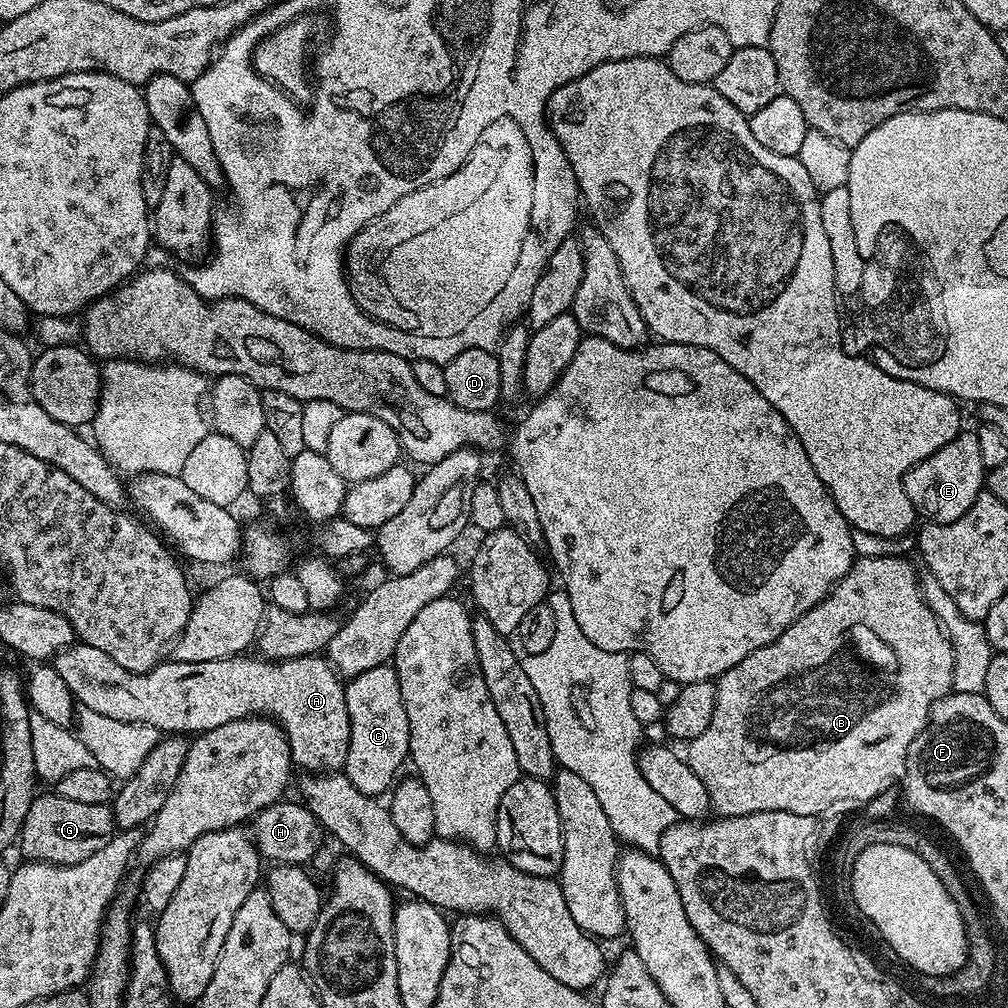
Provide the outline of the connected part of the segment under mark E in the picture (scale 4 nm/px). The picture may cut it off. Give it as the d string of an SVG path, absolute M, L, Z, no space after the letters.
M972 430L961 431L959 436L946 442L942 450L930 454L930 458L918 462L904 475L906 498L910 498L917 513L925 521L933 524L949 524L962 518L962 514L966 514L966 510L974 506L985 484L986 469L976 432Z

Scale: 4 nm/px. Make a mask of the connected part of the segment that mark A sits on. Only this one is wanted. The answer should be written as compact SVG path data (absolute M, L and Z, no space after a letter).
M73 642L54 657L54 666L58 670L58 674L62 674L62 682L66 682L66 686L70 686L72 698L76 701L77 705L80 708L94 710L97 714L106 714L106 718L118 718L118 722L149 724L150 726L159 728L161 733L164 734L189 734L188 732L199 734L206 730L214 730L226 722L234 722L238 719L236 708L244 708L240 710L251 710L253 713L265 718L271 718L283 728L284 733L288 736L288 745L292 751L292 763L297 769L304 768L300 770L308 774L340 772L346 762L346 754L350 750L350 714L346 710L345 685L342 683L336 669L320 654L303 656L302 658L290 658L289 660L266 660L263 658L251 660L250 657L251 655L241 654L239 656L231 656L225 660L215 660L214 662L182 662L181 660L169 659L167 662L157 664L149 672L131 672L130 670L126 670L126 666L118 666L118 662L114 662L114 658L110 658L110 654L105 654L102 650L94 650L94 646L90 646L89 644Z

